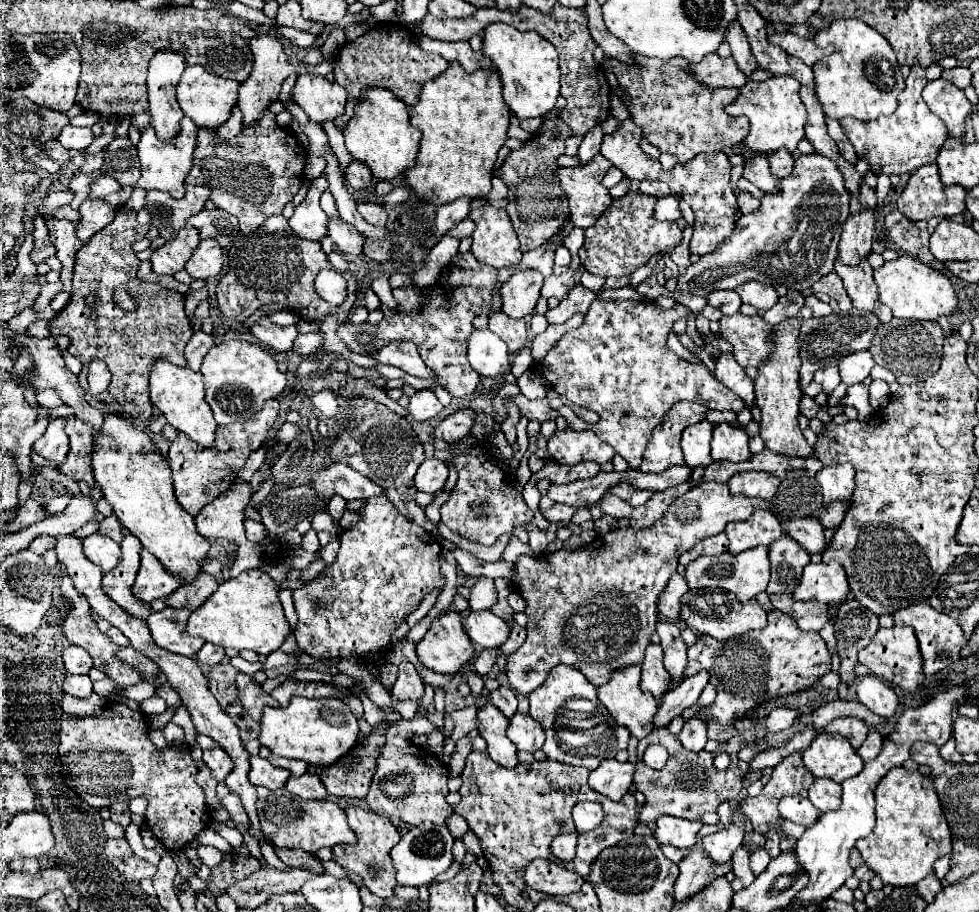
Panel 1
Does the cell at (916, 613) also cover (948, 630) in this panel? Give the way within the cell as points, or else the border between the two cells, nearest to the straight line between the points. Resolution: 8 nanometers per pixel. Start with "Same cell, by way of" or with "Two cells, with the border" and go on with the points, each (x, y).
Same cell, by way of (946, 631)

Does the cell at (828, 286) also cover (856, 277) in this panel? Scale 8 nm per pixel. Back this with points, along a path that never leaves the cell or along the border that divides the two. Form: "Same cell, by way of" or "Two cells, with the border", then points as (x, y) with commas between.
Two cells, with the border (834, 271), (836, 271), (836, 274), (838, 274), (838, 276), (842, 279), (842, 282), (846, 287), (849, 299), (852, 301), (853, 307)

